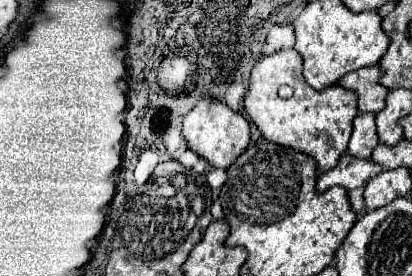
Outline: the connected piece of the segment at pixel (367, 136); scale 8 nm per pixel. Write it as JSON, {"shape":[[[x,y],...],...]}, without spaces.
{"shape":[[[358,114],[358,118],[354,120],[354,132],[348,144],[348,154],[368,160],[372,150],[378,146],[378,138],[376,138],[376,116],[374,114]]]}

